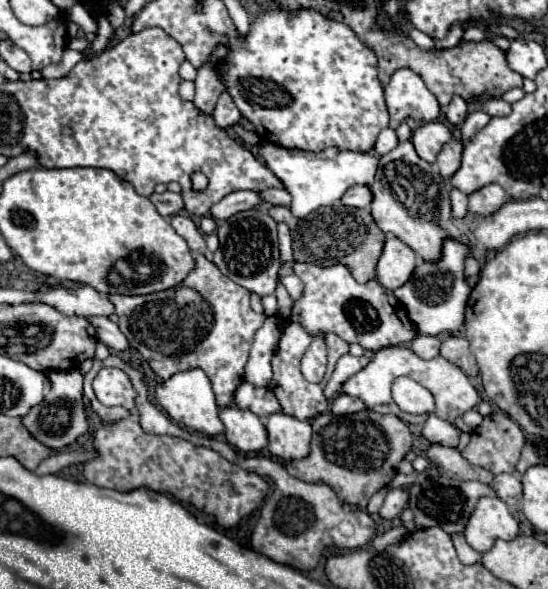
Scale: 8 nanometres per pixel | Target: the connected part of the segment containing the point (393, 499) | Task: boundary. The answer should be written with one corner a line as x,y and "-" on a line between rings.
398,488
398,490
390,490
384,498
384,504
380,508
380,518
384,520
394,520
400,516
400,512
404,510
408,502
408,490
406,488

